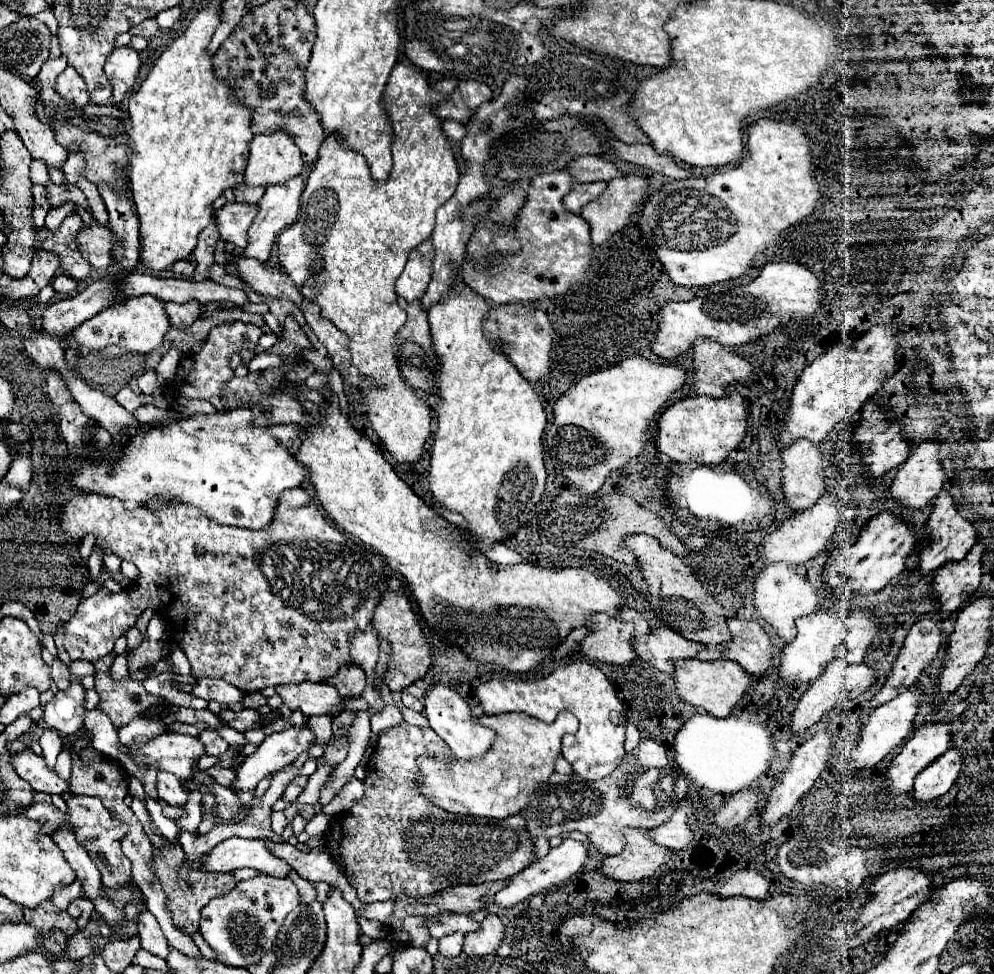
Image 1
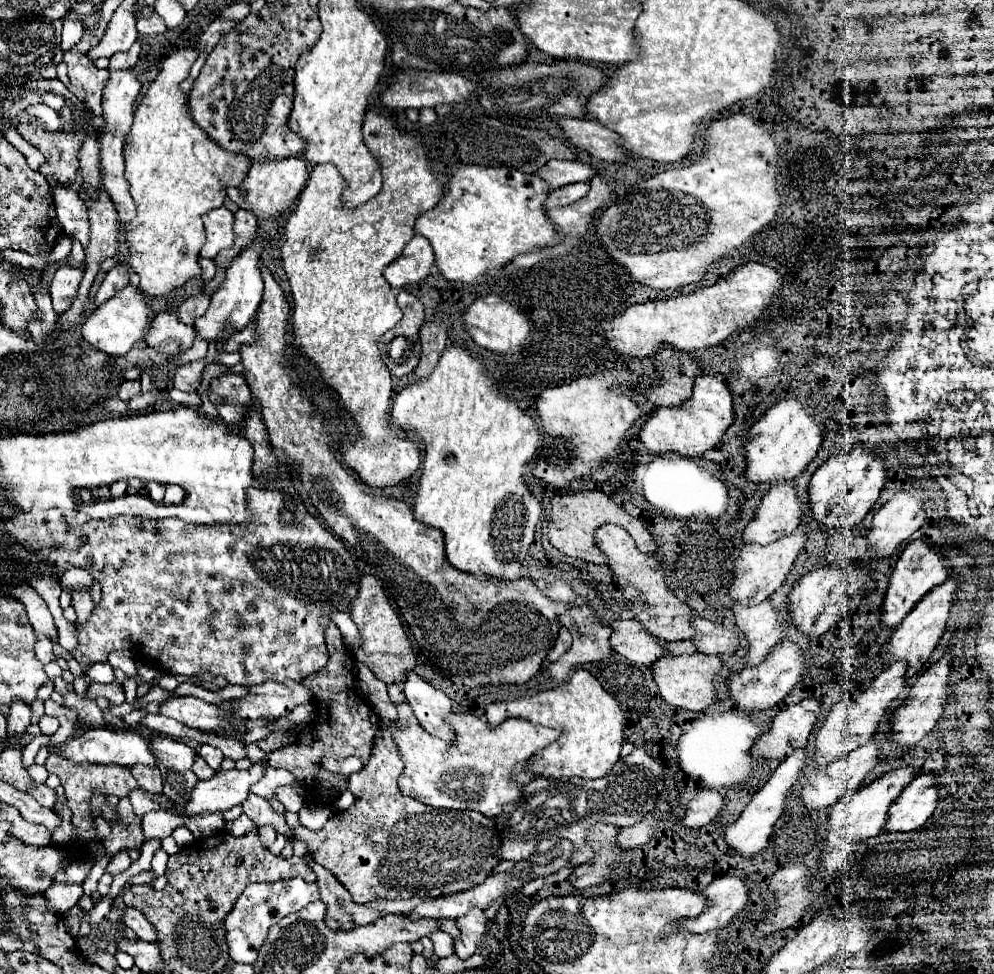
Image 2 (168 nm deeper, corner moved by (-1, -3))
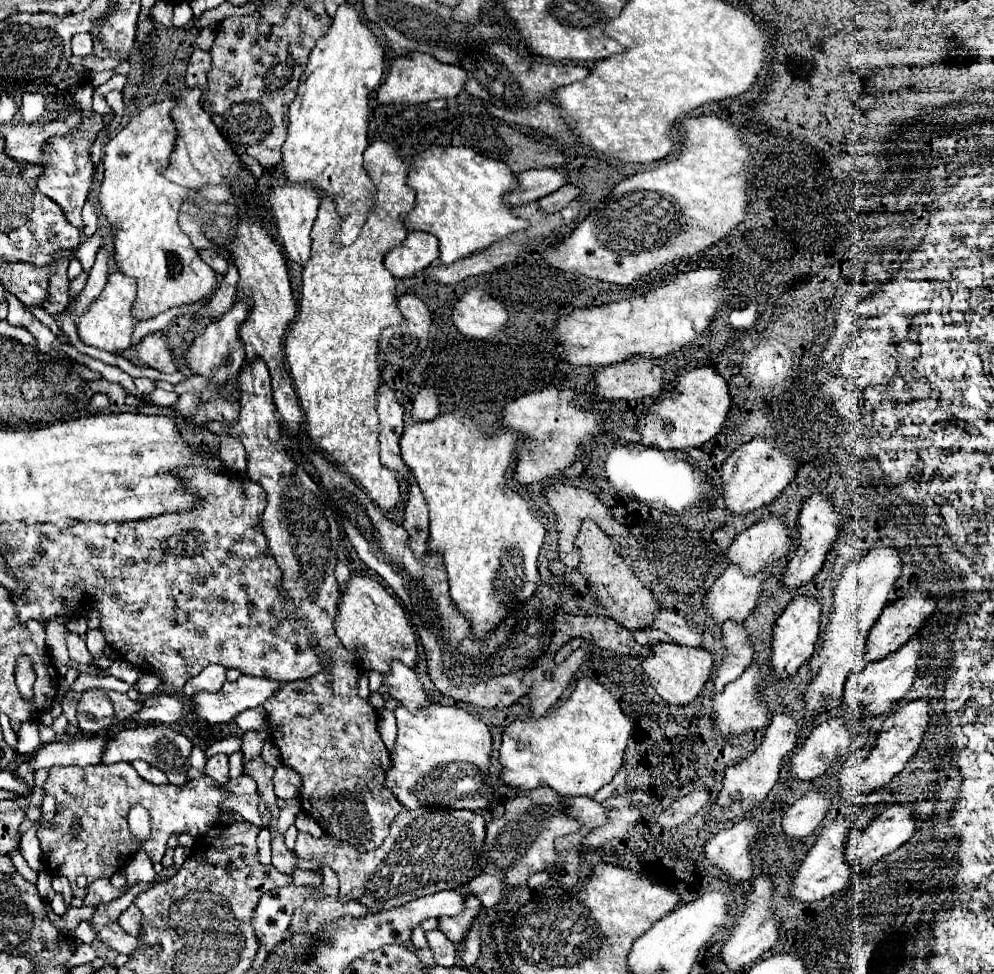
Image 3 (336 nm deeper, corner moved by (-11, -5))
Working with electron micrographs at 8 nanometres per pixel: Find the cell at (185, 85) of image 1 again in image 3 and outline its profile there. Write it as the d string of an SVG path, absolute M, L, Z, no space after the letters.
M175 94L151 104L105 146L105 178L99 190L99 204L111 226L119 226L113 248L119 270L137 280L137 298L133 304L133 316L137 320L153 318L175 306L201 302L209 298L217 286L215 270L201 260L187 234L179 230L177 216L183 202L229 202L231 188L227 184L211 184L201 190L187 190L163 176L161 170L169 166L179 134L171 118L175 104L179 104Z

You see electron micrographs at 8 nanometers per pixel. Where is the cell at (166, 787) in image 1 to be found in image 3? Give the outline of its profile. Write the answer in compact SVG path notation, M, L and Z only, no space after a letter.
M137 760L137 762L133 762L131 766L133 766L145 780L149 780L149 782L153 782L153 784L167 784L167 776L165 776L157 766L147 764L147 762L143 762L143 760Z

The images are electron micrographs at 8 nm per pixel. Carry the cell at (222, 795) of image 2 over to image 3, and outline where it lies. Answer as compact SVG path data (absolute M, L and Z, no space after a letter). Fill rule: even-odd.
M117 762L117 764L109 764L109 766L107 764L97 764L97 766L85 766L85 768L55 766L55 768L49 770L49 778L45 780L45 794L53 794L57 798L57 802L65 804L65 808L53 818L55 828L37 832L37 838L41 840L45 872L49 872L51 876L55 876L55 874L67 876L69 882L71 882L71 888L73 888L73 896L77 896L77 898L85 898L87 888L97 878L103 878L103 876L111 878L115 872L125 868L125 864L139 850L147 852L151 862L161 862L161 858L165 854L165 844L171 838L171 834L185 834L187 832L193 838L203 836L205 832L209 832L219 822L219 810L221 810L219 804L233 796L225 786L217 784L209 776L203 776L199 780L189 780L187 786L173 786L173 784L155 786L155 784L143 780L129 762ZM133 804L143 804L151 814L151 838L145 840L141 846L133 840L133 836L129 832L129 826L127 826L127 814L129 814ZM75 820L81 826L81 830L77 834L73 832L73 822Z

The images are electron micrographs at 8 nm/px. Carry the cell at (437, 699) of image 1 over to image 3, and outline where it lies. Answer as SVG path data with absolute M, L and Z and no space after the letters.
M391 664L391 674L385 676L385 686L389 686L389 694L403 706L407 706L411 712L419 712L421 708L435 704L421 688L415 670L405 664Z

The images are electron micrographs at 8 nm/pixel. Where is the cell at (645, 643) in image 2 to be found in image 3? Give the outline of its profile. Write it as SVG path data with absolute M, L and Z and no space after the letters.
M557 614L553 624L555 624L555 632L553 632L549 652L557 652L567 640L581 636L585 640L595 642L595 646L611 650L615 654L651 656L651 648L637 644L633 632L621 628L621 624L617 624L613 618Z

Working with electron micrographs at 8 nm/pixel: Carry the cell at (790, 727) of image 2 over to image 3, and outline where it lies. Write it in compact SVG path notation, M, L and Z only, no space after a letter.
M777 714L773 716L769 728L765 730L765 738L763 744L747 758L743 758L739 764L729 766L725 770L723 776L723 788L717 796L717 800L711 806L709 818L715 822L725 822L725 820L741 820L745 818L755 806L759 806L767 794L771 792L771 788L775 786L777 778L779 778L779 770L783 766L783 760L787 758L789 752L793 752L797 748L797 742L801 738L801 724L797 720L793 720L787 714Z

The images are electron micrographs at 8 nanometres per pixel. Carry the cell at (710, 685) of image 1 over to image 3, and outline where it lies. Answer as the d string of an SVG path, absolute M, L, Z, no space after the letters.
M659 644L653 646L653 656L641 658L643 670L647 672L657 694L669 704L689 704L697 700L711 676L713 654L703 648L687 648L679 644Z

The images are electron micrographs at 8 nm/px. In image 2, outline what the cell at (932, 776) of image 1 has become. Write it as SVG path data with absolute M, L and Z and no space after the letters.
M935 774L917 776L909 786L905 786L897 802L889 808L889 818L883 832L911 832L921 828L939 802L937 790L939 786Z

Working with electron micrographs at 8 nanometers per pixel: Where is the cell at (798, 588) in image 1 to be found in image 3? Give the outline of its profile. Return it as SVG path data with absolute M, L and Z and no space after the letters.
M725 620L721 632L723 632L723 644L725 644L725 660L717 670L713 692L721 692L725 684L737 680L743 674L743 670L753 662L753 656L755 656L753 638L741 622Z

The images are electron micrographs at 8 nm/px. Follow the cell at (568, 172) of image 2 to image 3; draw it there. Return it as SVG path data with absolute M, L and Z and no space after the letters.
M561 168L527 170L519 174L519 192L511 192L511 196L507 196L507 204L521 206L521 204L537 202L539 198L553 194L565 184L569 184L569 176Z

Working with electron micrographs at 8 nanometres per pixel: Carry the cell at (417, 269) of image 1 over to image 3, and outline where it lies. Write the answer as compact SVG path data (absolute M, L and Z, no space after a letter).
M409 232L405 242L385 256L385 268L395 278L409 278L429 268L439 258L439 244L433 234Z

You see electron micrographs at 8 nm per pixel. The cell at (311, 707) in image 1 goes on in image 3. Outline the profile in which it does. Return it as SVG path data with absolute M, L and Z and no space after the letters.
M241 676L237 682L225 682L219 692L205 692L189 698L189 702L193 706L193 712L199 714L203 720L211 724L221 724L231 722L237 714L249 708L263 706L267 698L281 690L281 686L283 682L277 680Z

